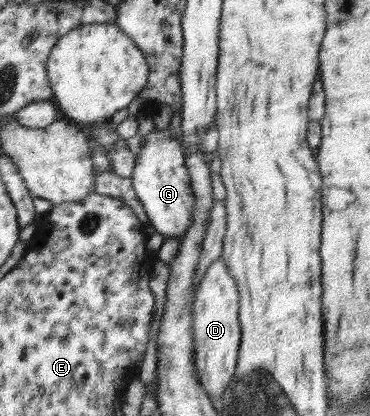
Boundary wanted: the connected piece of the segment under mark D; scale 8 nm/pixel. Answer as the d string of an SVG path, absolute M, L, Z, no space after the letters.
M220 255L209 265L196 290L193 304L193 363L195 373L199 377L201 387L209 397L216 399L232 382L233 373L241 344L241 325L239 325L239 289L231 271L225 265L225 259Z

